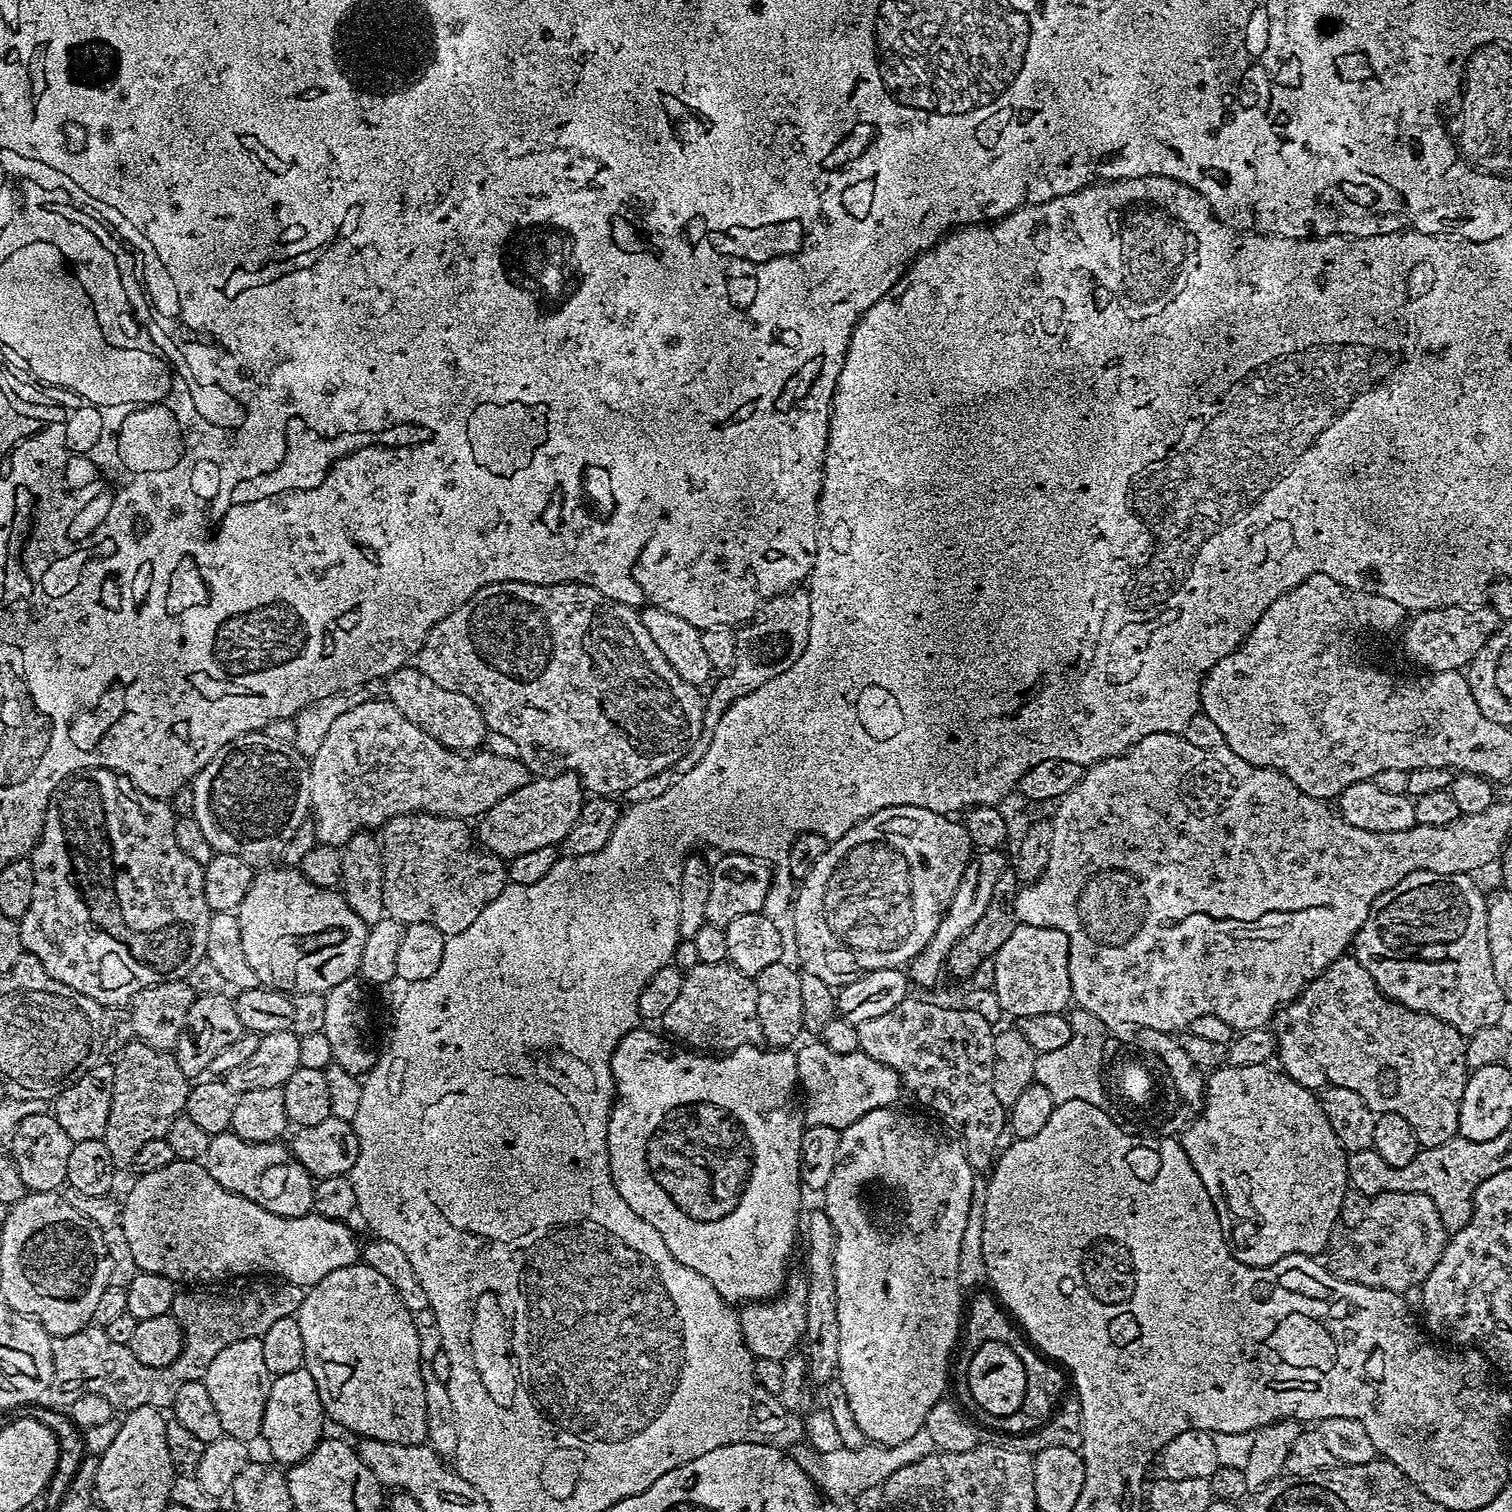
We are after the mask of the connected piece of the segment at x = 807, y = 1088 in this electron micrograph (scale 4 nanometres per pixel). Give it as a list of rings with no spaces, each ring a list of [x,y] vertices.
[[[815,1042],[797,1047],[795,1053],[796,1079],[802,1093],[805,1125],[843,1130],[862,1118],[862,1114],[870,1114],[870,1110],[893,1107],[902,1093],[901,1076],[865,1052],[835,1053],[824,1043]]]

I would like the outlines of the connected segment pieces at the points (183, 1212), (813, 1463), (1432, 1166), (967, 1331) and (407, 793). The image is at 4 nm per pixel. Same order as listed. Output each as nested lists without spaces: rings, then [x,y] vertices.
[[[173,1160],[170,1166],[162,1166],[162,1170],[143,1173],[139,1177],[140,1181],[133,1186],[128,1192],[128,1197],[124,1200],[123,1210],[118,1216],[118,1225],[120,1226],[126,1242],[129,1244],[130,1254],[133,1255],[133,1262],[136,1263],[137,1269],[142,1272],[153,1272],[162,1274],[174,1282],[188,1280],[184,1282],[216,1282],[229,1274],[248,1274],[251,1268],[261,1268],[261,1273],[271,1274],[273,1277],[289,1280],[292,1284],[297,1284],[299,1288],[309,1289],[313,1284],[318,1283],[326,1274],[334,1274],[334,1270],[342,1270],[346,1266],[357,1263],[361,1259],[361,1245],[356,1245],[356,1236],[347,1228],[348,1224],[343,1220],[331,1220],[330,1218],[309,1214],[307,1216],[279,1216],[270,1214],[258,1202],[250,1202],[250,1198],[242,1198],[238,1194],[228,1192],[210,1174],[204,1169],[203,1163],[195,1160]]]
[[[923,1427],[918,1430],[918,1434],[910,1434],[906,1442],[876,1446],[871,1450],[873,1452],[868,1453],[867,1447],[849,1448],[847,1451],[839,1448],[830,1450],[830,1454],[822,1454],[813,1452],[807,1443],[801,1442],[790,1448],[790,1456],[796,1461],[797,1468],[804,1471],[805,1477],[819,1491],[821,1488],[828,1496],[840,1496],[836,1498],[856,1498],[852,1496],[860,1496],[871,1488],[879,1489],[886,1482],[886,1478],[890,1478],[890,1474],[894,1474],[899,1467],[918,1462],[918,1458],[926,1458],[931,1452],[937,1451],[933,1439]]]
[[[1457,1136],[1442,1146],[1423,1148],[1405,1166],[1390,1166],[1390,1170],[1398,1172],[1398,1186],[1386,1188],[1385,1193],[1426,1194],[1437,1206],[1443,1228],[1449,1235],[1454,1235],[1471,1222],[1475,1192],[1484,1181],[1494,1176],[1494,1173],[1482,1168],[1482,1160],[1486,1158],[1486,1154],[1476,1152],[1476,1148],[1486,1144],[1492,1144],[1492,1139],[1473,1142]]]
[[[987,1291],[973,1296],[970,1306],[966,1308],[966,1315],[962,1326],[961,1339],[958,1344],[956,1360],[960,1365],[966,1366],[980,1345],[987,1341],[1002,1342],[1008,1344],[1022,1361],[1023,1369],[1026,1370],[1027,1386],[1023,1396],[1021,1411],[1012,1415],[987,1414],[986,1411],[977,1409],[975,1419],[983,1426],[990,1426],[991,1431],[1020,1435],[1032,1432],[1040,1426],[1040,1422],[1048,1419],[1055,1411],[1056,1405],[1063,1399],[1068,1388],[1068,1378],[1065,1371],[1053,1361],[1046,1359],[1024,1335],[1021,1329],[1015,1326],[1007,1311],[999,1304],[999,1301]]]
[[[366,698],[358,706],[346,710],[346,714],[338,714],[334,726],[326,730],[326,738],[322,738],[322,746],[319,746],[316,753],[310,756],[310,762],[306,768],[306,791],[308,793],[308,806],[310,809],[310,823],[316,831],[317,844],[331,844],[333,846],[343,846],[354,833],[361,830],[379,829],[387,820],[394,816],[405,816],[408,812],[429,812],[435,816],[455,816],[457,818],[479,817],[481,814],[489,812],[506,794],[514,794],[522,786],[526,786],[530,779],[530,773],[527,766],[514,757],[503,757],[501,754],[489,752],[487,750],[469,751],[465,754],[463,751],[452,751],[438,741],[424,733],[413,722],[407,721],[392,705],[387,698],[372,700]]]

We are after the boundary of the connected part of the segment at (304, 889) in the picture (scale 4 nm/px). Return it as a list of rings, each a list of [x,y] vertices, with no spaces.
[[[268,866],[263,870],[257,871],[252,877],[252,885],[246,890],[246,898],[242,898],[238,915],[242,928],[242,951],[246,954],[246,962],[250,962],[250,967],[254,970],[257,985],[273,988],[276,992],[283,992],[285,994],[326,993],[332,986],[337,986],[338,983],[355,977],[359,973],[360,962],[362,960],[362,946],[366,946],[366,934],[368,933],[369,925],[364,924],[362,918],[358,918],[358,914],[354,914],[354,910],[350,910],[350,906],[339,891],[314,886],[314,882],[306,879],[295,867]]]

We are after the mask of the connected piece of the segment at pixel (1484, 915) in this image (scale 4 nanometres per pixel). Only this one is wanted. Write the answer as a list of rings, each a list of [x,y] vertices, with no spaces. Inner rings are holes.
[[[1415,872],[1398,886],[1386,890],[1372,903],[1366,922],[1357,930],[1350,945],[1356,960],[1370,970],[1376,984],[1396,1003],[1415,1012],[1442,1018],[1460,1032],[1471,1034],[1482,1027],[1494,1027],[1504,1019],[1505,996],[1491,964],[1487,924],[1489,901],[1467,872],[1434,874]]]

